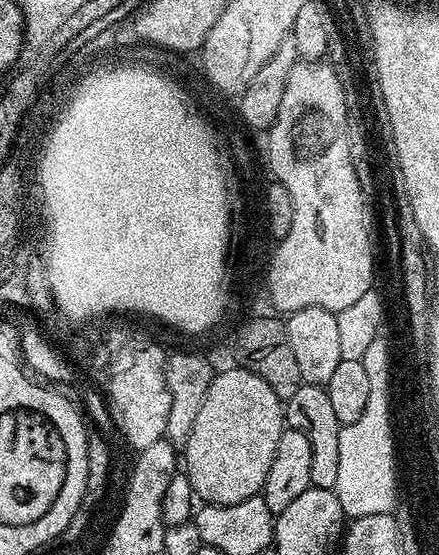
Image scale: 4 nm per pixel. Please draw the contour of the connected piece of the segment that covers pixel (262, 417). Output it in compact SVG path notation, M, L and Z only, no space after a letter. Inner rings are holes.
M232 366L214 374L207 397L203 397L203 405L199 408L199 417L195 417L189 439L183 445L184 474L189 477L194 496L205 503L235 505L235 501L247 501L247 497L262 494L267 469L271 469L283 430L283 401L271 389L271 385L246 367Z

